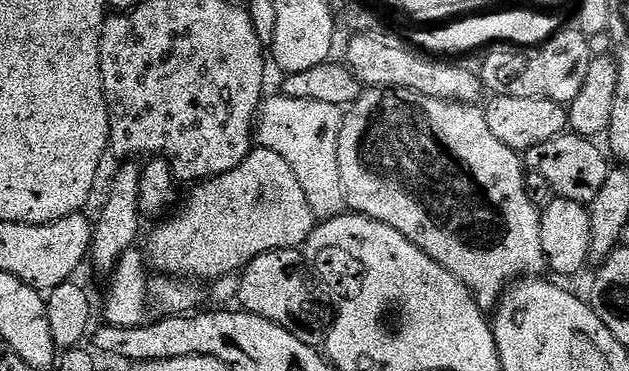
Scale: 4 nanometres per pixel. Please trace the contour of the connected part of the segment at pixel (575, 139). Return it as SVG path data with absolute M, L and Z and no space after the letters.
M575 134L556 136L550 142L542 142L542 146L534 146L529 152L523 153L522 160L531 171L533 168L534 171L540 172L541 178L556 191L553 193L559 199L573 200L574 202L587 206L592 203L594 198L598 198L598 190L602 190L602 186L606 182L606 174L610 167L609 157L603 151L600 153L592 144L595 143L591 139Z

